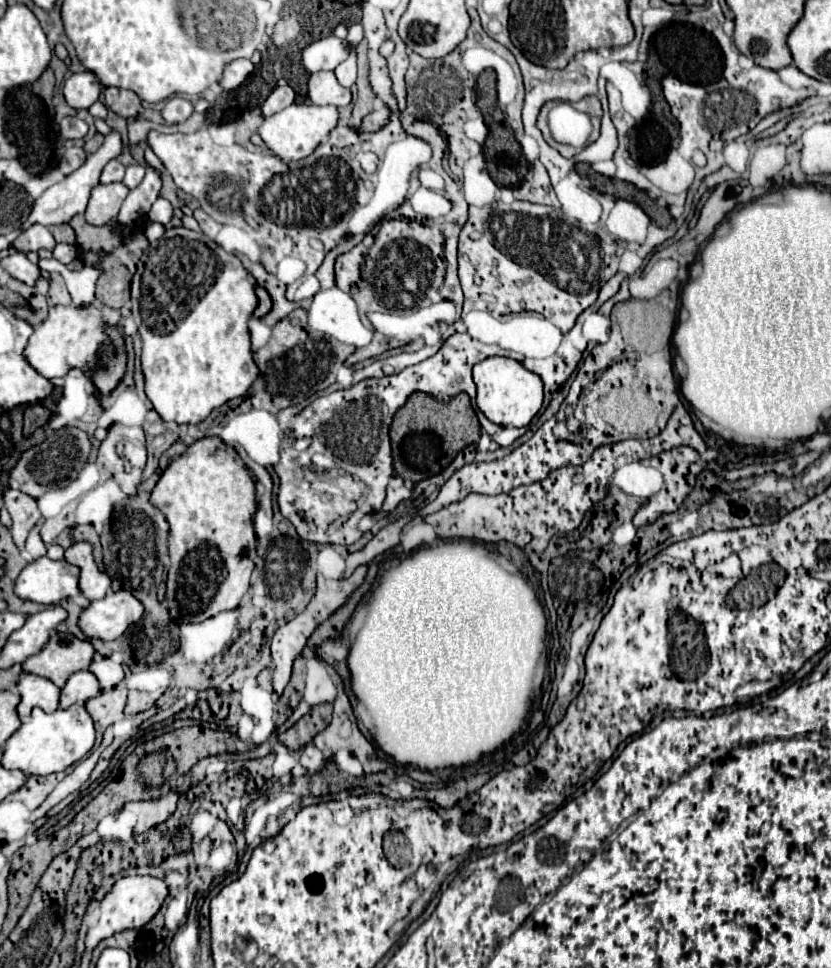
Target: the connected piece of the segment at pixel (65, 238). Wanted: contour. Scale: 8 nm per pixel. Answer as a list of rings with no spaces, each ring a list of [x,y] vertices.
[[[61,224],[61,226],[51,226],[49,228],[51,234],[55,236],[57,242],[65,242],[65,244],[75,244],[75,232],[69,224]]]

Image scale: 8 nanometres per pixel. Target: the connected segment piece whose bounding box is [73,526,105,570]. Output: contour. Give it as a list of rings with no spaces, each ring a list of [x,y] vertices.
[[[75,526],[73,528],[73,538],[79,542],[79,540],[85,540],[93,546],[93,556],[95,556],[95,562],[97,566],[103,570],[103,560],[101,560],[101,542],[99,542],[99,534],[93,530],[93,526]]]

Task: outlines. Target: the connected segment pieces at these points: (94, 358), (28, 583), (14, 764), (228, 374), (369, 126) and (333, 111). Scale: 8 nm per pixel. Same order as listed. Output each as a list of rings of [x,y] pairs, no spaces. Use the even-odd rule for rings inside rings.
[[[53,306],[49,308],[49,316],[41,322],[41,328],[35,328],[31,334],[23,358],[45,378],[65,376],[71,368],[81,368],[93,376],[99,394],[109,394],[125,374],[127,352],[120,328],[110,328],[110,332],[107,328],[109,326],[103,322],[97,306]]]
[[[41,556],[21,570],[15,582],[15,594],[23,600],[51,606],[63,598],[79,594],[77,580],[79,568],[67,560],[51,560]]]
[[[73,704],[69,708],[57,708],[55,712],[43,712],[33,708],[27,722],[15,730],[3,744],[1,764],[7,770],[21,770],[23,774],[53,774],[63,772],[77,760],[81,760],[95,744],[93,720],[83,704]]]
[[[187,228],[165,230],[165,234],[159,240],[155,240],[149,246],[149,250],[143,254],[143,266],[145,266],[143,284],[147,286],[151,300],[159,304],[161,296],[159,292],[167,292],[163,300],[165,312],[175,322],[175,330],[167,334],[151,332],[151,328],[139,328],[143,340],[141,370],[145,376],[145,392],[153,402],[155,412],[165,422],[199,424],[211,414],[213,408],[237,396],[243,396],[259,374],[251,356],[251,342],[247,330],[249,316],[257,306],[253,278],[243,268],[237,256],[227,254],[217,244],[209,246],[205,242],[199,242],[197,238],[193,238],[193,232]]]
[[[383,106],[383,108],[371,112],[371,114],[367,114],[367,116],[363,118],[363,122],[361,122],[361,130],[365,130],[365,132],[379,130],[383,124],[387,124],[387,120],[389,120],[389,108]]]
[[[291,104],[281,112],[275,112],[273,116],[267,116],[263,124],[259,126],[259,136],[263,144],[283,162],[293,162],[307,158],[315,152],[315,148],[321,144],[321,140],[337,126],[339,112],[335,106],[315,106],[315,104]]]

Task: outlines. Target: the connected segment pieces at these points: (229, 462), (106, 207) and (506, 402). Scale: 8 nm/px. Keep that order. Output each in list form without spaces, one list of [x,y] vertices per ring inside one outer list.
[[[201,438],[193,442],[185,454],[171,460],[165,468],[161,480],[151,492],[151,504],[159,508],[171,530],[169,530],[169,578],[167,578],[167,608],[171,622],[181,624],[199,624],[219,612],[233,610],[239,606],[241,598],[249,590],[251,572],[255,568],[255,528],[253,514],[257,508],[255,502],[255,484],[251,472],[237,460],[237,452],[231,446],[225,446],[219,438]]]
[[[121,182],[111,184],[97,184],[91,190],[91,198],[85,210],[85,220],[93,226],[105,226],[113,222],[119,214],[121,202],[129,194],[129,188]]]
[[[491,356],[473,368],[473,380],[477,384],[477,408],[499,426],[527,426],[543,404],[543,382],[539,376],[523,368],[517,360],[505,356]]]

